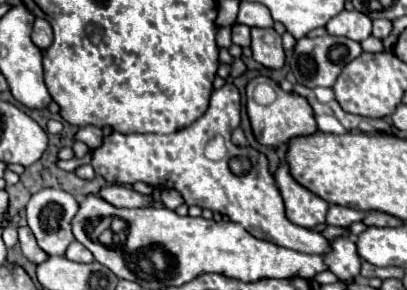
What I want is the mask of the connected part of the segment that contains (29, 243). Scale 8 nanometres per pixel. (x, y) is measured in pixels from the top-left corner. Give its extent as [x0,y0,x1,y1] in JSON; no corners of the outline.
[18,226,48,264]

